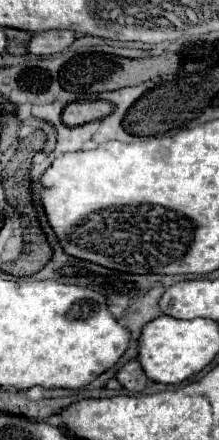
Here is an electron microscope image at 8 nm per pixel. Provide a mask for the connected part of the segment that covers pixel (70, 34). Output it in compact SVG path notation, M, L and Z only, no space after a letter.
M66 29L64 31L42 31L32 37L32 41L28 43L28 51L34 55L52 55L52 53L64 51L74 41L76 41L74 31L66 31Z

